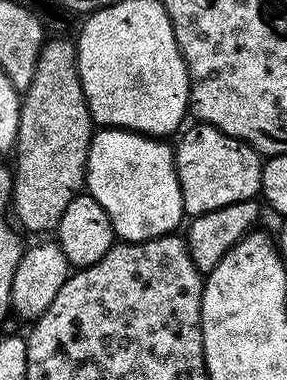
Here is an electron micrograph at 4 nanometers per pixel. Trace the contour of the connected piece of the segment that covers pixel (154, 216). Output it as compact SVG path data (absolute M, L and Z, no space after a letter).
M102 127L90 140L88 163L86 164L86 184L91 197L108 211L108 219L114 228L115 238L123 242L151 241L153 237L164 237L175 232L178 224L183 224L182 196L180 183L174 170L174 151L165 140L147 137L145 133L135 133L128 129Z

